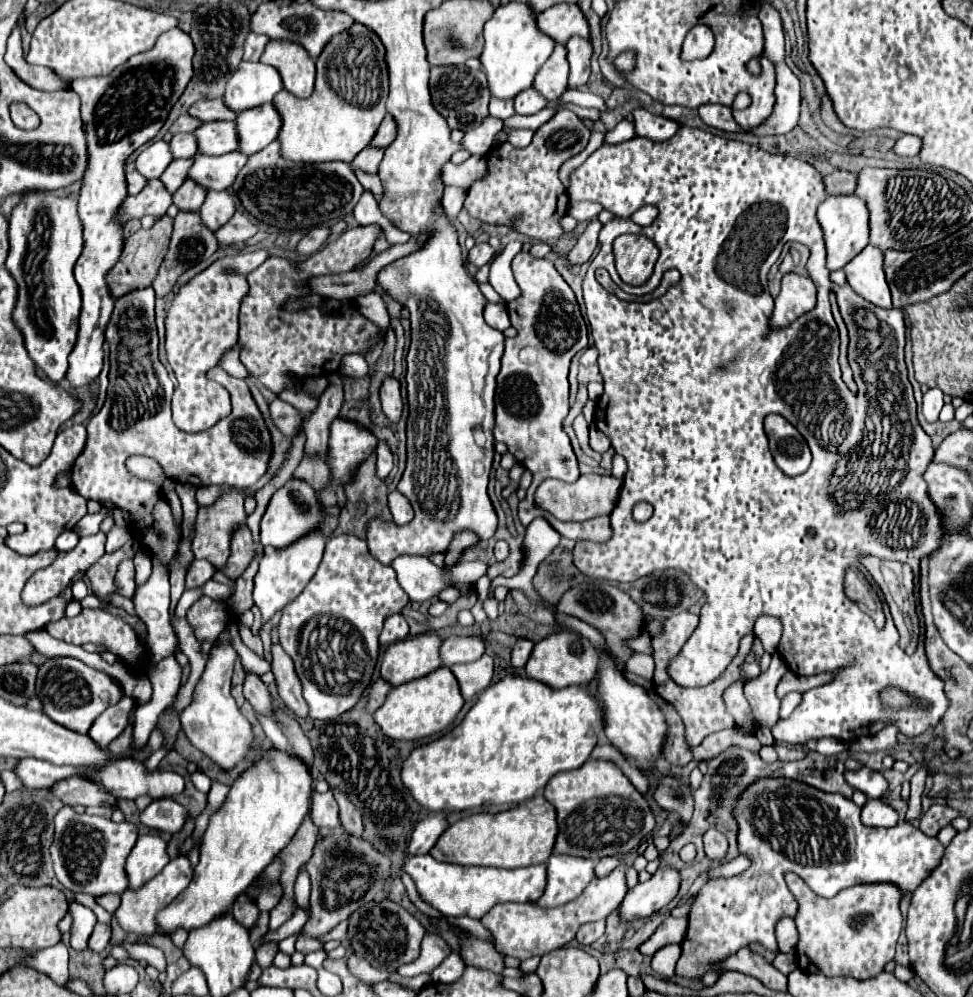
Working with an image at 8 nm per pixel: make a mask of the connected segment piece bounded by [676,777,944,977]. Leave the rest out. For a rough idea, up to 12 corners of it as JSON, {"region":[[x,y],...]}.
{"region":[[798,779],[734,803],[752,865],[706,883],[676,973],[742,947],[778,951],[798,903],[856,883],[914,891],[944,847],[906,821]]}

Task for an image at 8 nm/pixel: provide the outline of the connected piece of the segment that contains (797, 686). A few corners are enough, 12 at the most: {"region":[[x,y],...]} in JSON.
{"region":[[788,671],[778,683],[778,697],[830,683],[834,673],[796,675]]}

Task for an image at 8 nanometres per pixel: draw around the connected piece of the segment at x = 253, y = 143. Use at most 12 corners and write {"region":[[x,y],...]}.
{"region":[[272,103],[242,111],[238,151],[254,155],[276,139]]}

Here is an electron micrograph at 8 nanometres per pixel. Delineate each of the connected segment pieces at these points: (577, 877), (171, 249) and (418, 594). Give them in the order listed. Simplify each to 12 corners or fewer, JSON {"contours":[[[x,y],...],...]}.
{"contours":[[[550,855],[546,891],[534,905],[558,907],[594,879],[594,861]],[[180,211],[158,275],[156,297],[218,249],[198,213]],[[396,557],[392,569],[410,601],[476,583],[482,561],[438,567],[428,557]]]}

